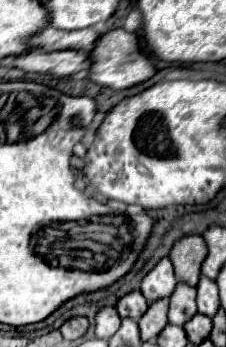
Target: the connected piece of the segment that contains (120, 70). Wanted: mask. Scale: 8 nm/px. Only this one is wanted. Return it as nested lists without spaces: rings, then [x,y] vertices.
[[[112,29],[112,31],[106,31],[104,35],[100,35],[98,43],[88,53],[88,59],[92,61],[90,69],[88,69],[88,79],[94,81],[100,87],[110,87],[110,89],[116,89],[116,91],[132,87],[140,81],[146,81],[156,71],[154,65],[150,63],[150,59],[144,53],[140,53],[138,37],[134,33],[124,31],[124,29]]]

